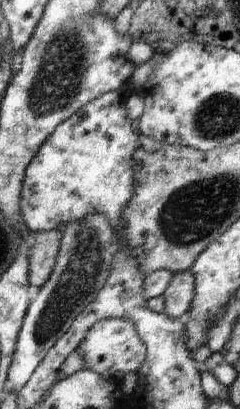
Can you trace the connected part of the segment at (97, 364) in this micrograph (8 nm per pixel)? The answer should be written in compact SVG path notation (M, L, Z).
M125 318L100 319L86 332L84 340L79 344L84 366L97 372L103 379L120 382L125 374L136 373L147 355L146 345L139 337L134 323Z

